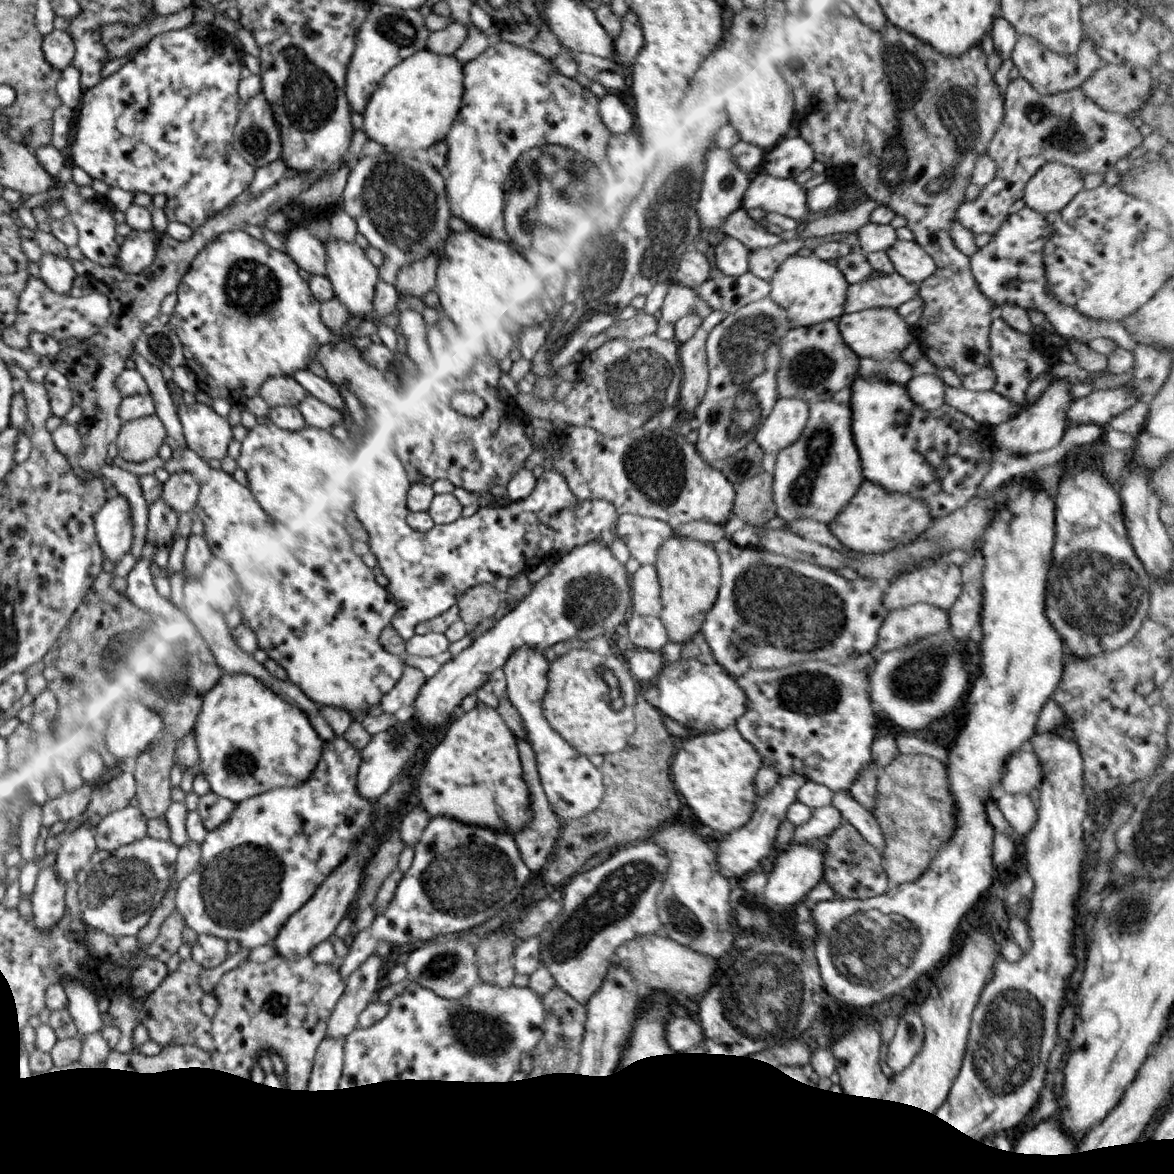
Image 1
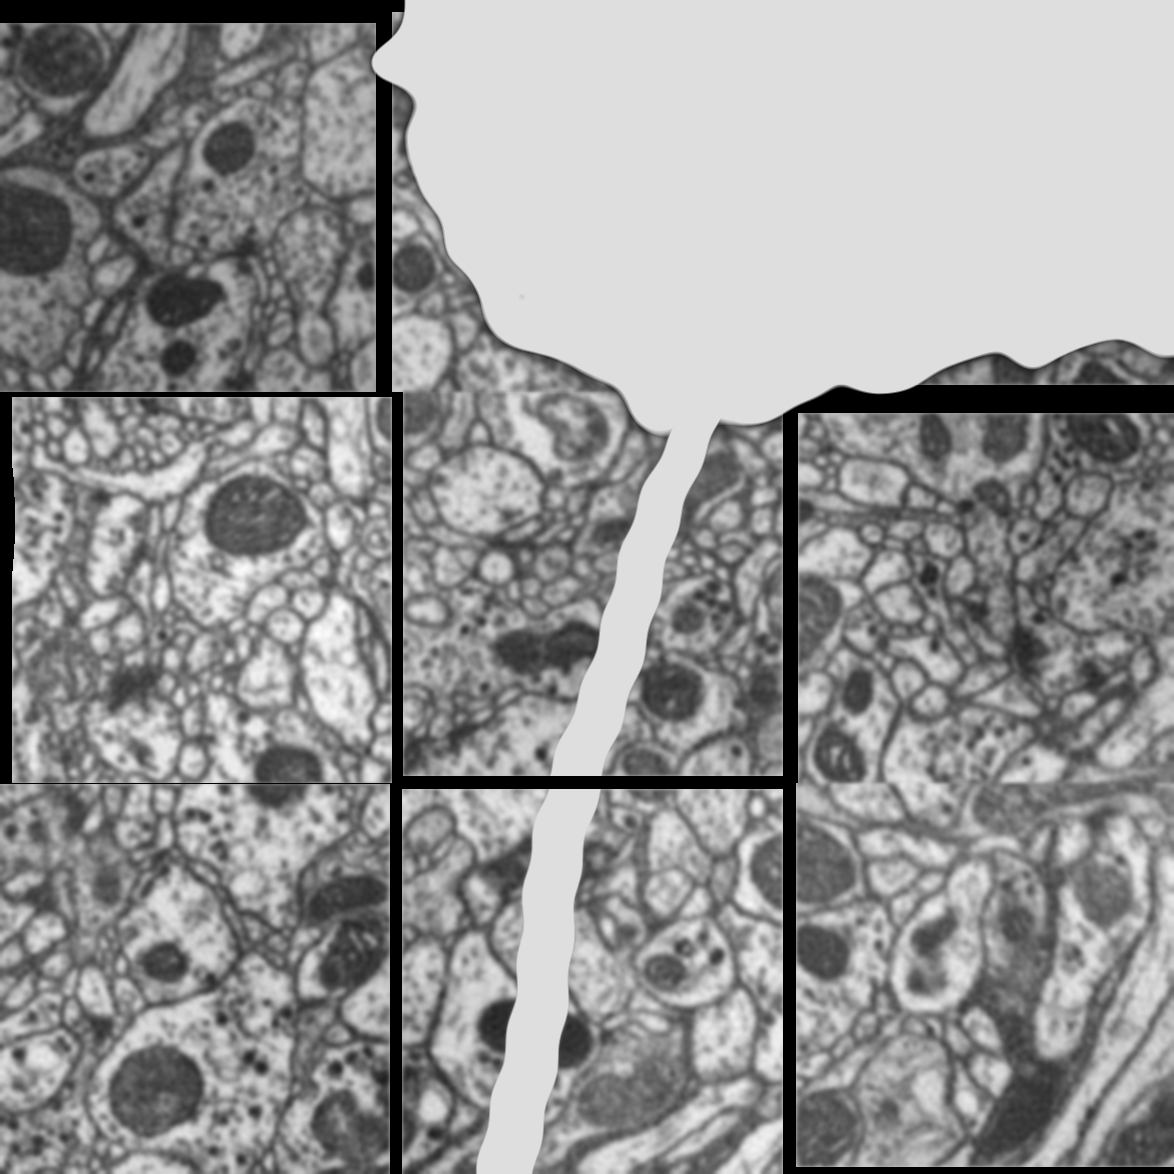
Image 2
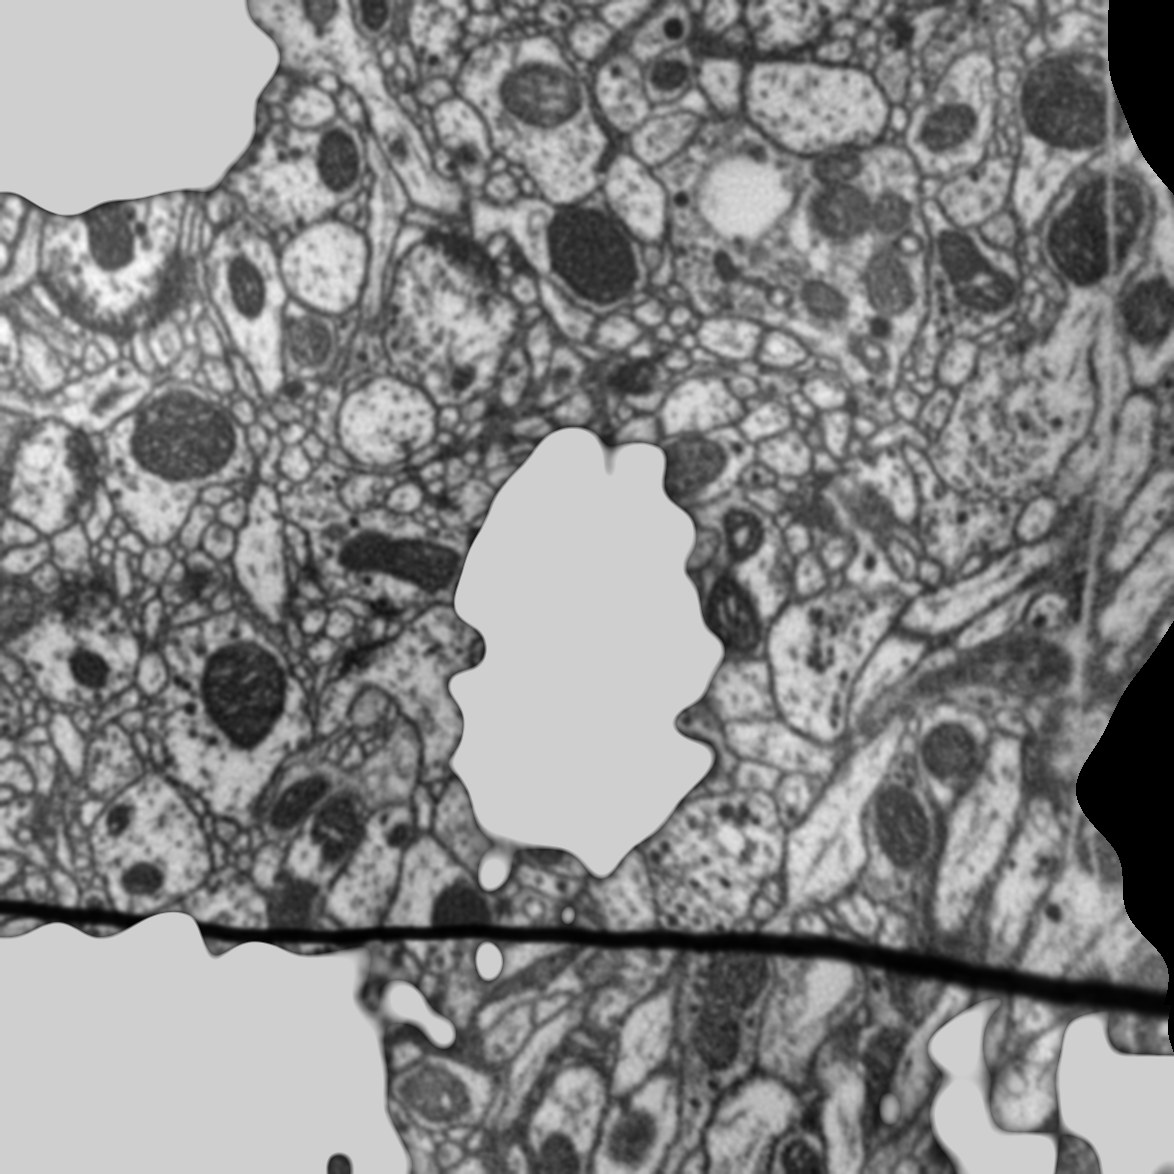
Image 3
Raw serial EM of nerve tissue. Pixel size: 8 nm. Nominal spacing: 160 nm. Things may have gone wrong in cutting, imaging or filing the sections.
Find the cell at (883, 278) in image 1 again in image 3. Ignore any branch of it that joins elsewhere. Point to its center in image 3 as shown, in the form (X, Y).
(774, 418)

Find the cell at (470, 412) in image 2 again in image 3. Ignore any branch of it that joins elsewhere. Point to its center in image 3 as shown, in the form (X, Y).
(388, 203)

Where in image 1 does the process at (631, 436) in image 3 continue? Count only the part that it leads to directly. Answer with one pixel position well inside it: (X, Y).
(695, 376)

